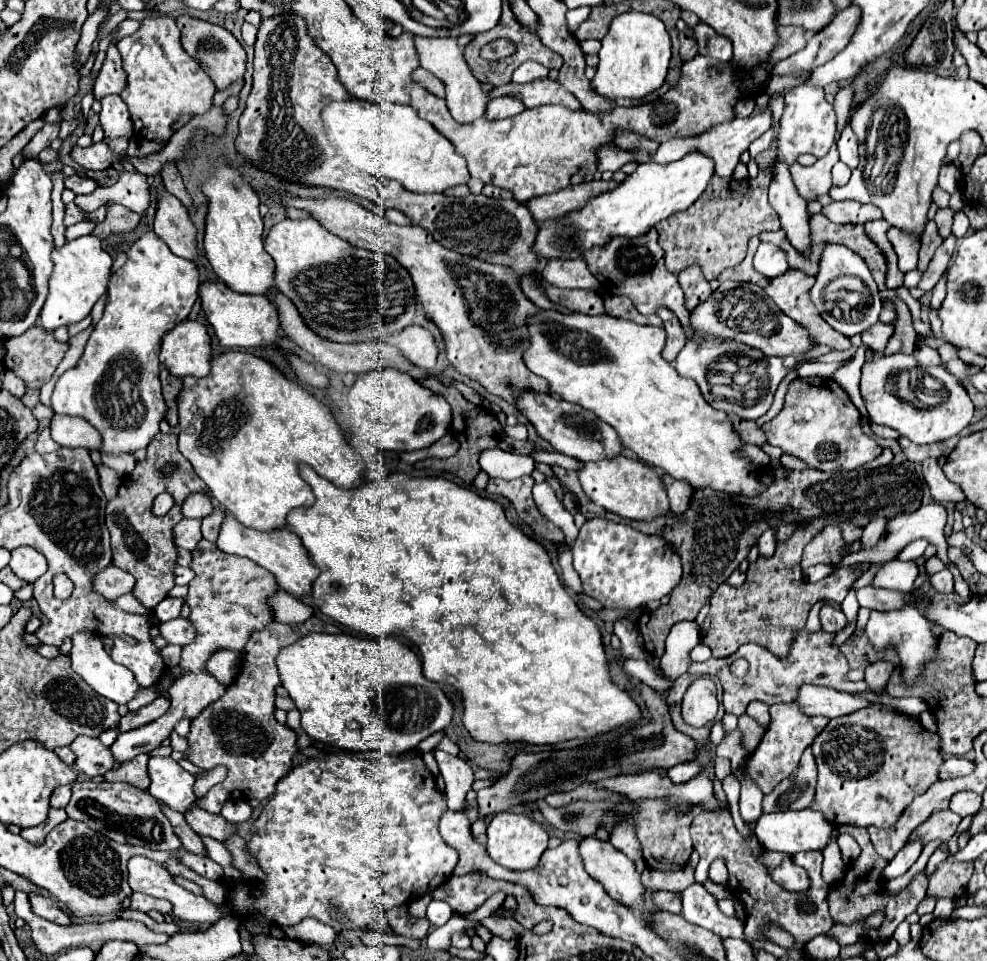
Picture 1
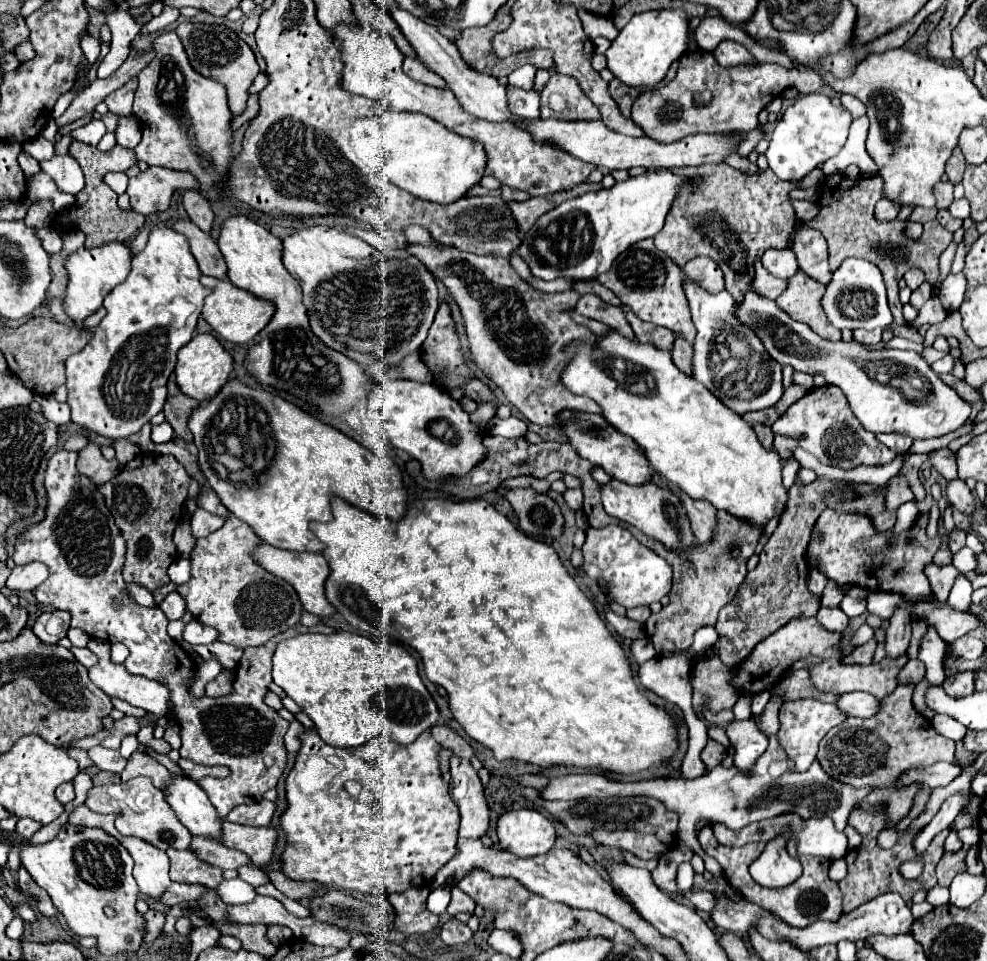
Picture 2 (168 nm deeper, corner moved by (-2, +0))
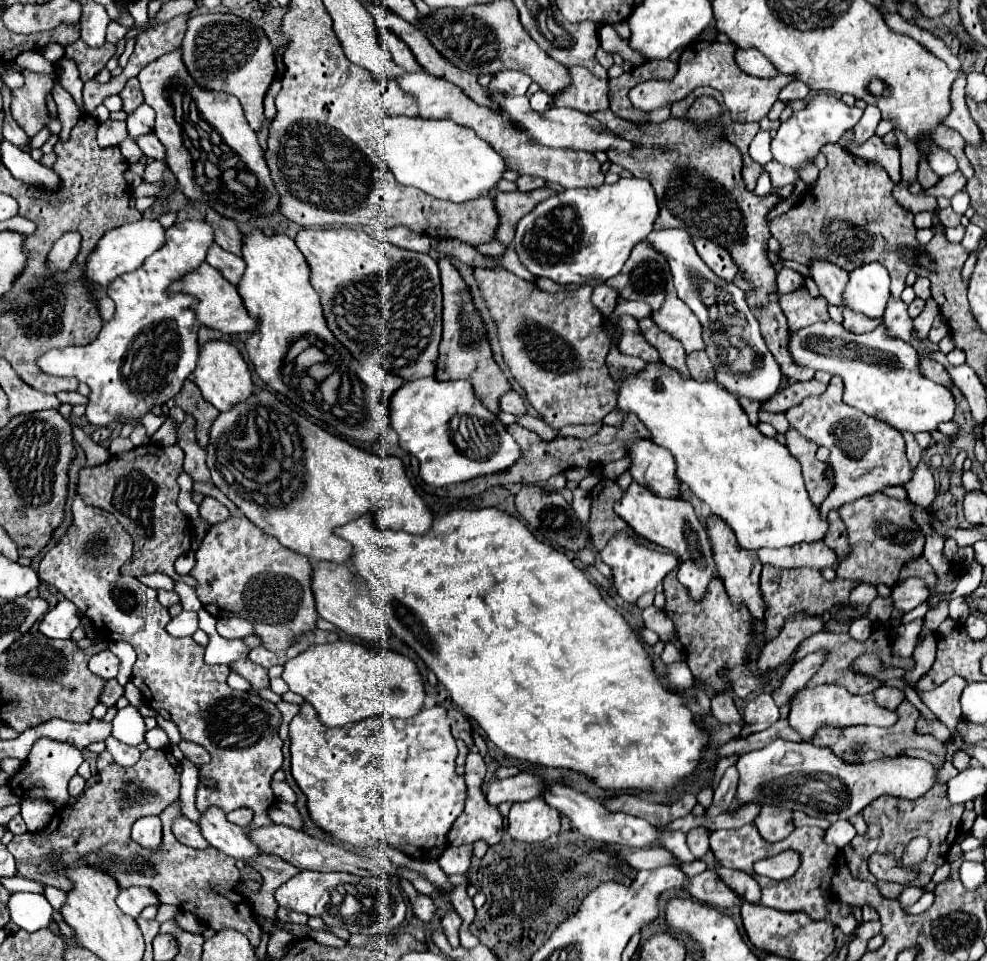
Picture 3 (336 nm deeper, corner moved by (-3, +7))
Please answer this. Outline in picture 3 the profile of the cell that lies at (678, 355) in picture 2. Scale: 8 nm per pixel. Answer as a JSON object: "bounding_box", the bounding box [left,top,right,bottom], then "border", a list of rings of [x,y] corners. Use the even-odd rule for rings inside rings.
{"bounding_box":[687,351,715,381],"border":[[[705,351],[687,355],[687,367],[691,369],[691,377],[695,381],[715,381],[715,367]]]}

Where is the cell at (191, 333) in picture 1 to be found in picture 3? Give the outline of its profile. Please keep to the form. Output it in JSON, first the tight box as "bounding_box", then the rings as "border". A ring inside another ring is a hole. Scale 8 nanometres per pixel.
{"bounding_box":[193,341,253,411],"border":[[[225,341],[205,343],[205,347],[201,347],[199,351],[199,361],[193,375],[203,397],[219,411],[229,411],[231,407],[247,401],[253,395],[253,379],[251,379],[249,365],[243,361],[241,353],[231,343]]]}

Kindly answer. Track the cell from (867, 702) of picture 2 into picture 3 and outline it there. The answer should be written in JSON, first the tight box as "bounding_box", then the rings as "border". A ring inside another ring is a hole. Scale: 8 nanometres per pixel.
{"bounding_box":[875,687,905,709],"border":[[[879,687],[875,691],[875,699],[879,701],[879,705],[887,705],[887,709],[897,709],[901,701],[905,701],[905,693],[897,687]]]}

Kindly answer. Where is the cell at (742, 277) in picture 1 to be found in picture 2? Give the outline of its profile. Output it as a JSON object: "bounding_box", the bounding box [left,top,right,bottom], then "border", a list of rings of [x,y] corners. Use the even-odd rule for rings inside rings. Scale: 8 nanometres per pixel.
{"bounding_box":[750,260,786,300],"border":[[[756,260],[756,262],[754,262],[754,278],[752,278],[750,286],[752,286],[754,292],[760,292],[762,296],[776,300],[776,296],[786,290],[786,280],[780,280],[780,278],[770,276],[770,274],[762,268],[760,260]]]}

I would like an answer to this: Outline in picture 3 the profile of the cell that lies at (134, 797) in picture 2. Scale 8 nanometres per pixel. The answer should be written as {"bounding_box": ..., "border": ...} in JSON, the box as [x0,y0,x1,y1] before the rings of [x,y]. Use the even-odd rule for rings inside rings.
{"bounding_box":[173,817,209,849],"border":[[[179,817],[173,823],[173,833],[179,841],[183,841],[183,845],[189,845],[193,849],[207,849],[209,843],[203,839],[199,825],[195,825],[193,821],[189,821],[187,817]]]}

